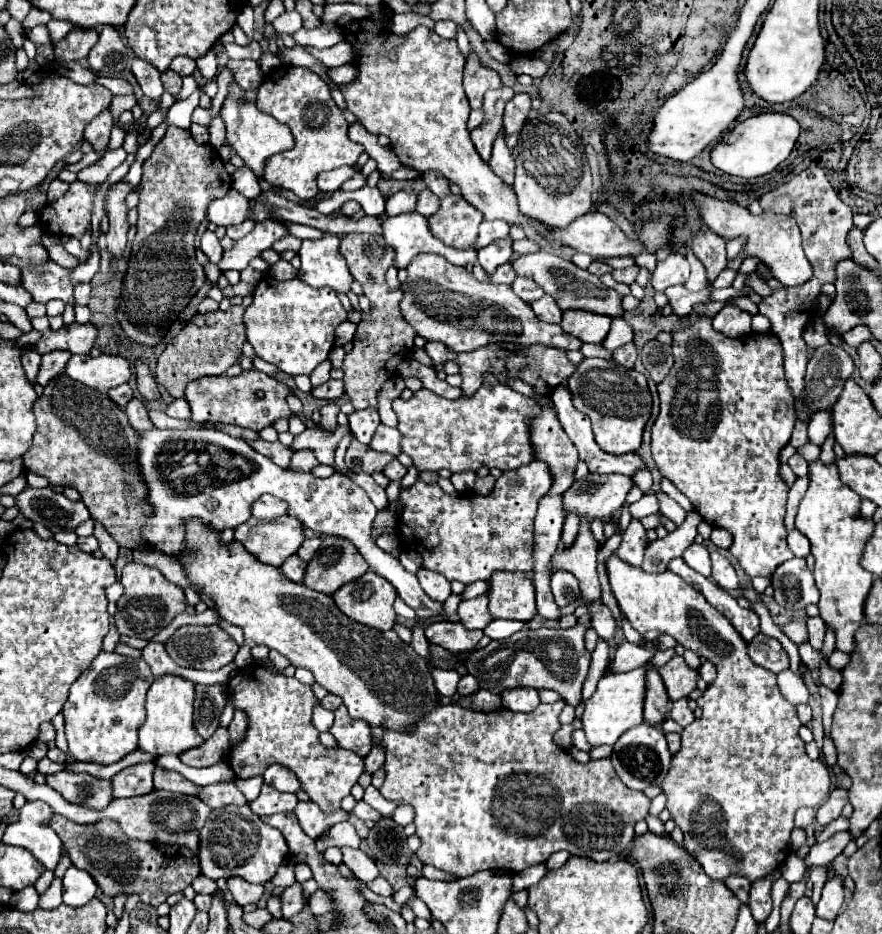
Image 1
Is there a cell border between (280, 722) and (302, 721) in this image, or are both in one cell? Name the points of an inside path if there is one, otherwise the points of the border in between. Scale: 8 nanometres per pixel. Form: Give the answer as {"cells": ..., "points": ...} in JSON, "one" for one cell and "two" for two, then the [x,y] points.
{"cells":"one","points":[[290,722]]}

